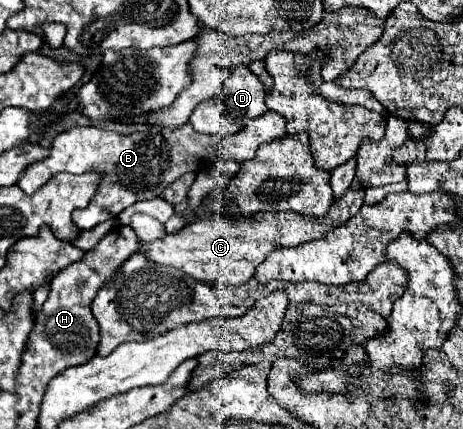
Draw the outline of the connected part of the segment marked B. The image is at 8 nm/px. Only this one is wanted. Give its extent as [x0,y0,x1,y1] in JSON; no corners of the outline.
[17,111,285,231]

